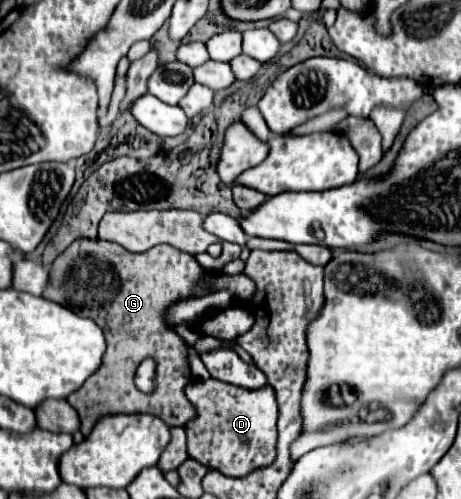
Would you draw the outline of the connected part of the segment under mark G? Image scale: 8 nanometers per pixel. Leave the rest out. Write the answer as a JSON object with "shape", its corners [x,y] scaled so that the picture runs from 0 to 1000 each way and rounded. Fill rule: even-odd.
{"shape":[[[169,479],[161,483],[108,535],[108,563],[95,583],[95,595],[130,607],[148,619],[156,619],[174,635],[191,635],[208,643],[230,671],[230,711],[221,723],[221,735],[169,780],[148,796],[148,808],[169,824],[174,832],[174,864],[182,876],[191,876],[213,848],[217,836],[230,832],[252,832],[252,828],[325,828],[360,844],[364,852],[399,856],[412,840],[425,836],[421,812],[399,792],[399,780],[408,772],[408,756],[421,756],[412,743],[412,723],[408,723],[408,687],[360,647],[360,627],[369,615],[377,615],[386,603],[408,603],[443,591],[460,591],[469,583],[495,579],[503,599],[534,599],[551,591],[551,563],[534,555],[529,547],[521,551],[451,551],[434,527],[425,523],[421,511],[395,507],[390,499],[377,499],[373,491],[338,491],[312,507],[282,507],[269,495],[256,495],[256,487],[239,483],[217,483],[217,479]],[[330,711],[338,719],[338,784],[330,792],[317,792],[295,780],[291,772],[291,747],[304,723]]]}

